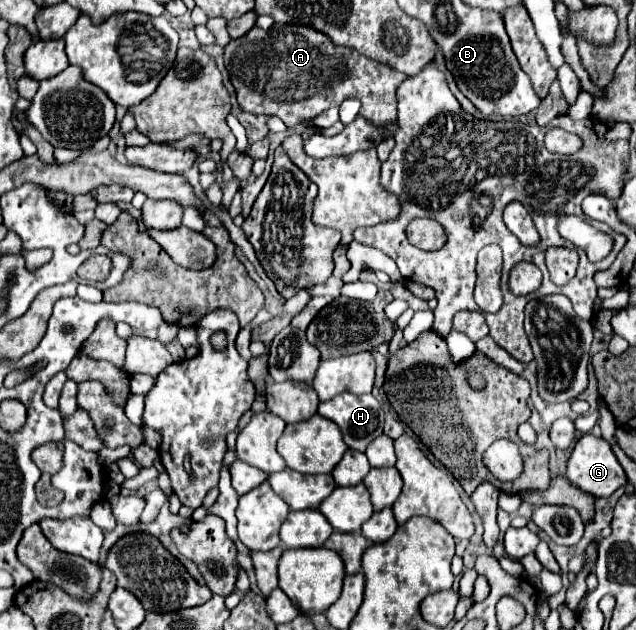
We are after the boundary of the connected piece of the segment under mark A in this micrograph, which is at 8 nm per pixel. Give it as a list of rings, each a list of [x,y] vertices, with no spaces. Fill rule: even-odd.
[[[275,23],[269,31],[255,25],[249,33],[231,41],[225,47],[225,67],[243,111],[277,115],[287,121],[315,119],[325,109],[339,107],[343,99],[357,97],[361,101],[361,115],[385,125],[397,117],[395,91],[405,81],[405,75],[361,57],[355,49],[335,47],[315,29],[281,23]]]

